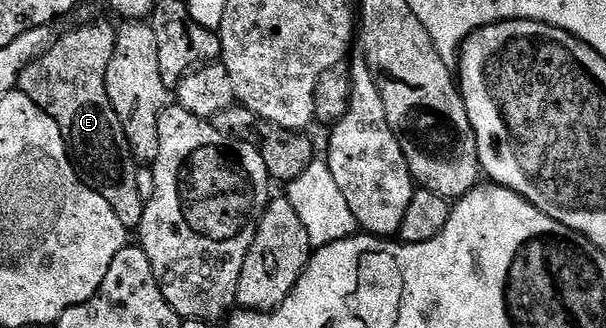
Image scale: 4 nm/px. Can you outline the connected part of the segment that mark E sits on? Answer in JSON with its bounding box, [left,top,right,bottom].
[17,21,145,231]

